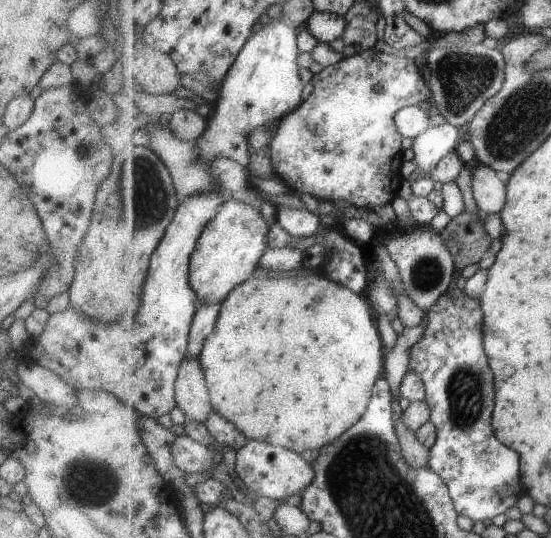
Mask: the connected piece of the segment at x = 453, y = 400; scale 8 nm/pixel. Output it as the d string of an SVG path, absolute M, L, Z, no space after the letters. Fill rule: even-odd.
M455 286L446 290L438 302L428 308L422 324L426 326L421 338L411 348L410 369L418 372L424 380L426 400L432 408L431 421L438 430L438 442L431 448L429 466L436 470L448 484L455 510L458 514L470 518L473 522L486 522L498 514L508 512L524 495L520 474L520 454L510 450L494 434L492 412L494 412L494 374L488 364L488 354L484 350L484 332L482 332L482 300L469 298L464 288Z

